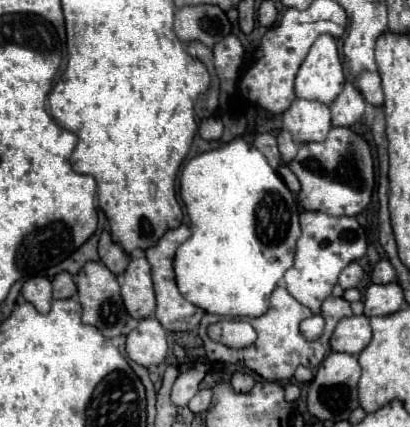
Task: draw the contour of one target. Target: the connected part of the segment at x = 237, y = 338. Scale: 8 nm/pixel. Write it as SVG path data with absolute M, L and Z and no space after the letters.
M225 319L215 325L209 325L207 335L227 347L249 347L257 339L255 329L247 321L239 319Z

